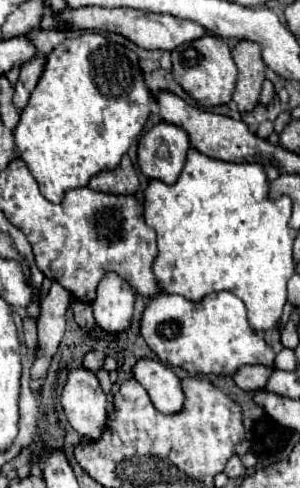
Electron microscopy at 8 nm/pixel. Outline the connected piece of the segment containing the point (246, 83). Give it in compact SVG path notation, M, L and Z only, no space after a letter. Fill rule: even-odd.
M240 41L232 49L232 57L238 65L238 83L228 107L244 115L258 105L266 65L260 57L260 47L252 41Z

